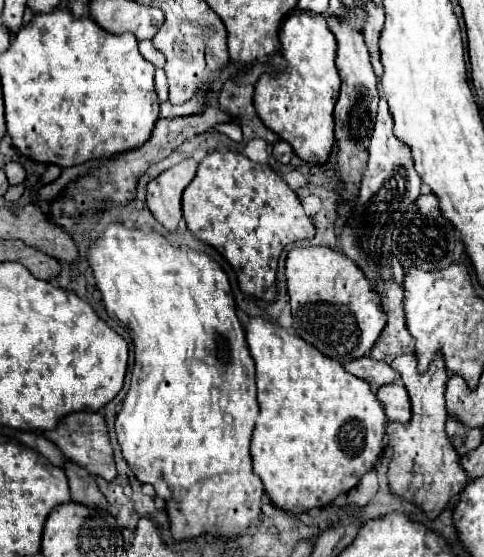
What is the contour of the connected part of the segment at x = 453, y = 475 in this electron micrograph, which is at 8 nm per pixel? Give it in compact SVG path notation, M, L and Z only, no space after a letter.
M406 352L392 360L392 368L400 374L410 400L412 400L412 418L408 424L394 424L388 432L390 448L392 448L392 462L388 468L390 490L400 494L402 498L422 506L428 518L436 518L452 496L458 496L462 488L468 484L468 476L460 466L460 456L454 452L452 440L446 438L446 400L444 390L448 382L446 366L442 354L438 352L430 362L426 372L418 372L418 356L414 352Z

